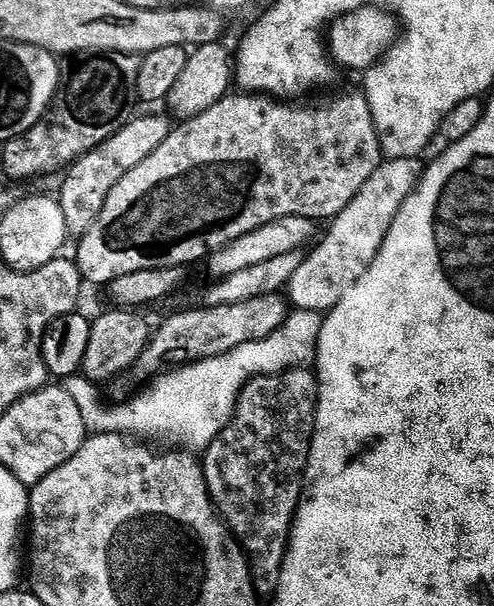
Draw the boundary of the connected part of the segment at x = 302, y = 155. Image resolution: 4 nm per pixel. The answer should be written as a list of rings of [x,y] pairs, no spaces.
[[[356,90],[356,92],[346,93],[345,96],[336,96],[333,98],[332,104],[326,105],[325,108],[304,109],[291,108],[288,105],[291,103],[281,102],[279,99],[269,98],[263,94],[239,95],[227,94],[206,109],[204,113],[177,123],[166,138],[166,142],[162,142],[162,146],[158,146],[158,150],[154,150],[154,154],[150,154],[150,158],[146,158],[146,162],[138,162],[138,166],[134,166],[134,170],[130,170],[118,182],[118,186],[114,186],[114,190],[110,190],[110,196],[106,198],[102,212],[98,214],[98,218],[94,218],[94,224],[90,226],[90,230],[86,230],[86,234],[79,237],[80,249],[74,253],[76,265],[80,267],[81,277],[87,283],[89,280],[92,284],[108,286],[113,280],[120,279],[124,275],[136,274],[138,271],[191,266],[190,264],[194,264],[200,259],[203,261],[205,257],[217,252],[219,248],[226,247],[230,242],[234,242],[278,218],[301,216],[311,222],[331,221],[342,210],[346,210],[346,206],[354,198],[354,194],[358,194],[358,190],[362,190],[362,186],[366,186],[366,182],[370,180],[370,174],[374,174],[374,170],[378,170],[378,166],[382,163],[380,135],[374,126],[368,97],[364,95],[363,91]]]

